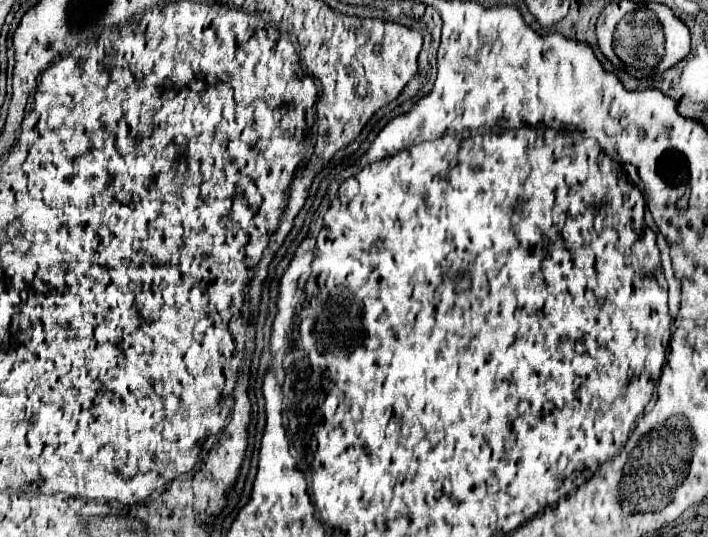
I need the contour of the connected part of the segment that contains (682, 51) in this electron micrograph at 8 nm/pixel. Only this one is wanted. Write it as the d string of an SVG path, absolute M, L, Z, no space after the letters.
M649 3L649 7L657 13L663 29L665 29L665 57L657 65L659 71L671 69L675 63L683 61L691 51L691 33L683 21L675 17L675 13L667 5Z

